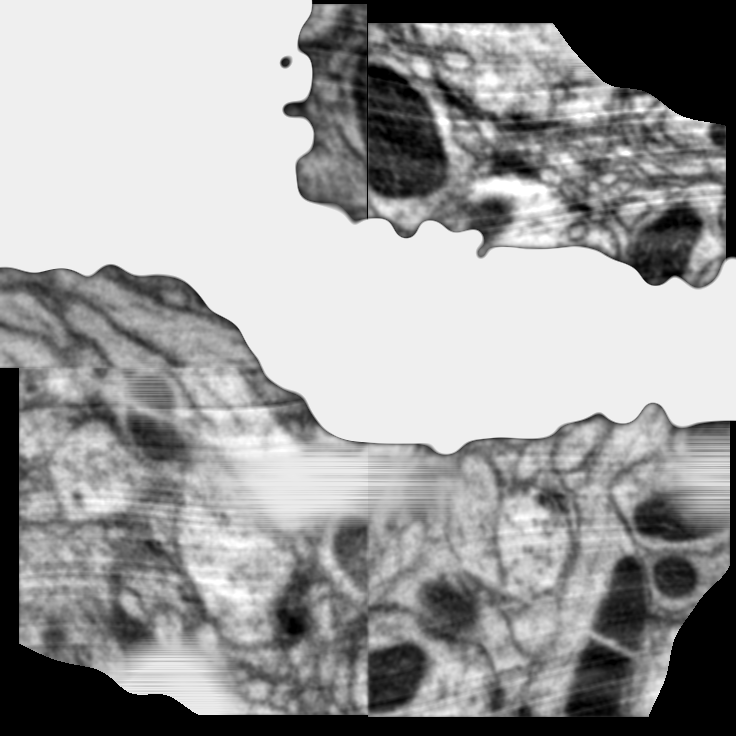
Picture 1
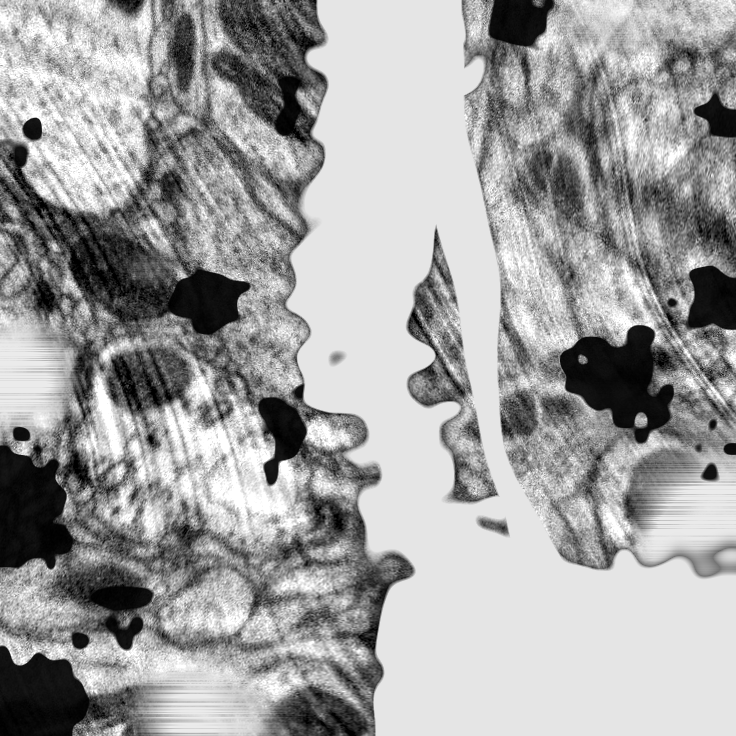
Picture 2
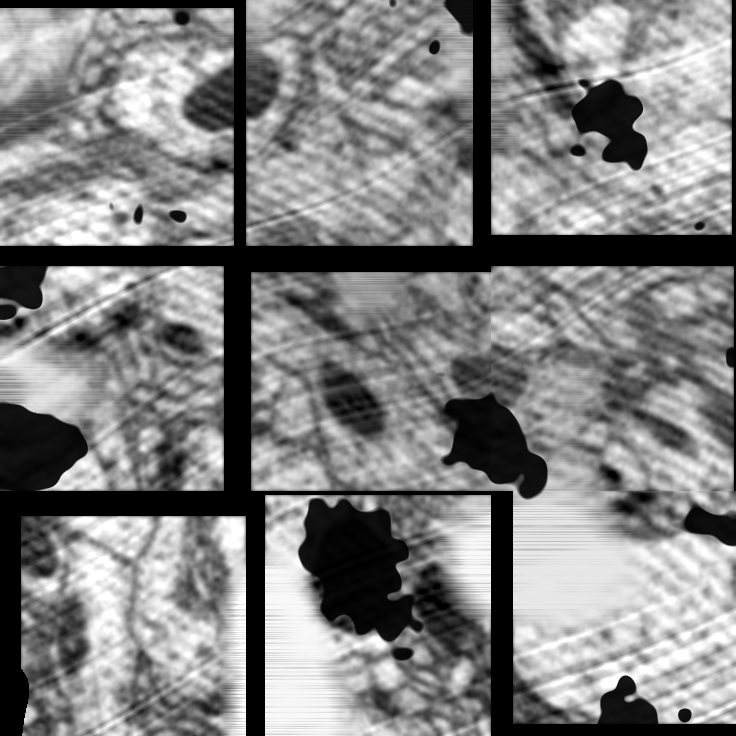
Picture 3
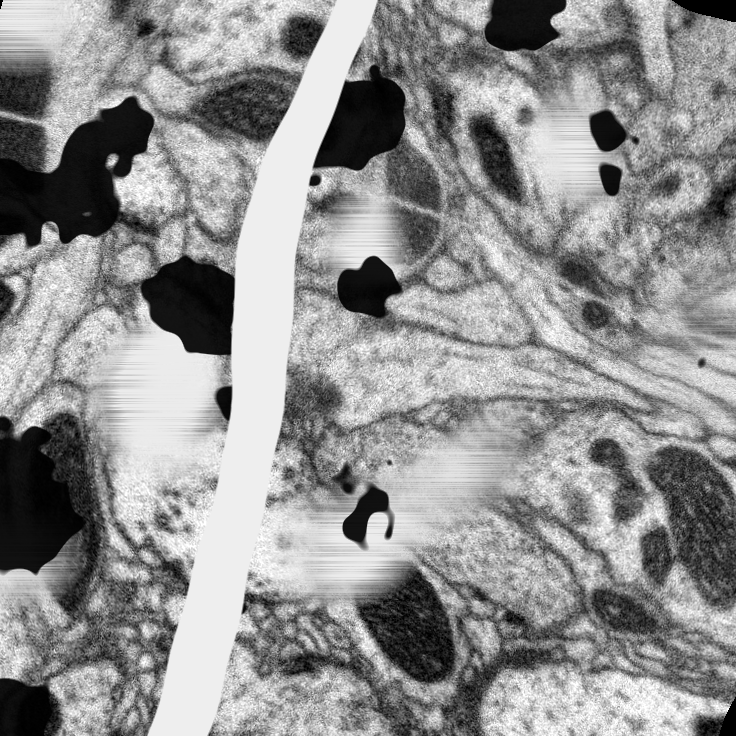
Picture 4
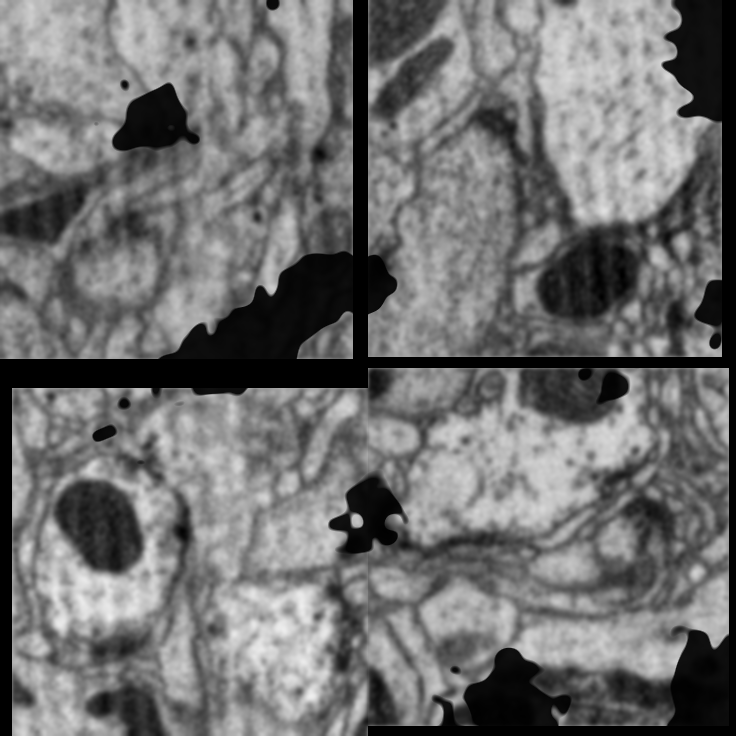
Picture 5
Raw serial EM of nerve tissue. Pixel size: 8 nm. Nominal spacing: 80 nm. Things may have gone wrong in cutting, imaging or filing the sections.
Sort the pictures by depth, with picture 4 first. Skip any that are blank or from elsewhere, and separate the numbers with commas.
4, 1, 2, 5, 3

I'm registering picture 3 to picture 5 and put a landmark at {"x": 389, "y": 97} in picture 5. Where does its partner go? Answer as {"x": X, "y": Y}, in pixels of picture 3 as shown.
{"x": 649, "y": 417}

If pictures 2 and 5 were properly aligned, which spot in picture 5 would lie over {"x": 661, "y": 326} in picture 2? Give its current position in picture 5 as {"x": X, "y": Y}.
{"x": 67, "y": 299}

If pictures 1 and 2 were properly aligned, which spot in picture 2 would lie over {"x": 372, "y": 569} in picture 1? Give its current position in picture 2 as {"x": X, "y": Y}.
{"x": 570, "y": 449}

